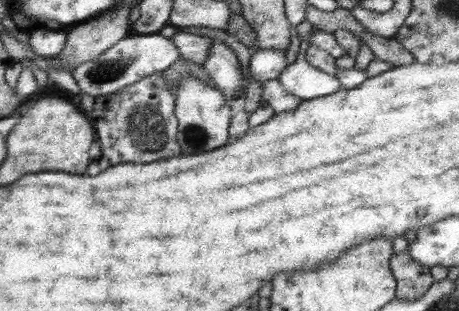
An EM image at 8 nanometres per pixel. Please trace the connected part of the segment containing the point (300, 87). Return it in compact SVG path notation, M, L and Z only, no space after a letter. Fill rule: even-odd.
M311 27L307 35L299 36L300 43L295 61L291 65L286 65L277 78L288 94L301 101L327 97L340 90L339 81L333 75L319 70L318 67L312 67L306 61L305 50L309 46L309 37L316 30Z

